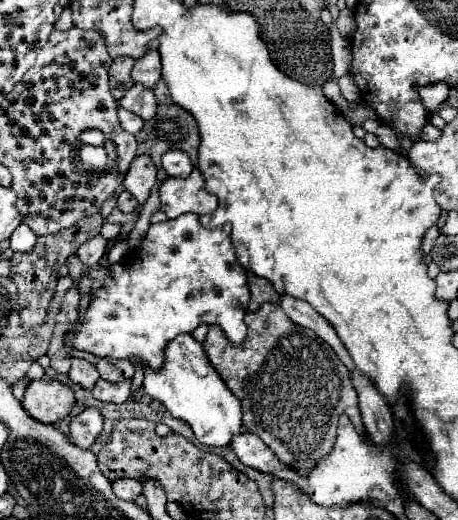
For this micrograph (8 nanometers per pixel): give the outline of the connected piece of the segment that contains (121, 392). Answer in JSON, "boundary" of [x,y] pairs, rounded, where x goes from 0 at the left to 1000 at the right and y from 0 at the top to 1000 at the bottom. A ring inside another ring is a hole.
{"boundary":[[[225,727],[212,731],[207,738],[207,750],[203,750],[203,762],[221,773],[251,773],[251,777],[264,777],[282,765],[282,750],[286,750],[286,731],[273,731],[273,735],[260,735],[260,738],[242,738]]]}

